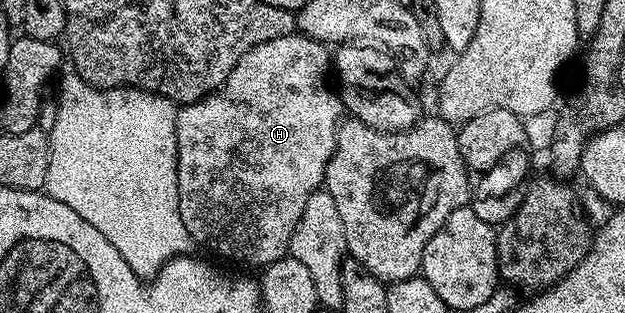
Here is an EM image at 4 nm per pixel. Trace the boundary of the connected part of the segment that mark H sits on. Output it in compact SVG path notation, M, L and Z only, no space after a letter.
M298 31L289 35L281 35L281 39L269 39L269 43L259 43L241 57L237 67L229 71L229 79L209 96L195 101L192 105L184 105L175 115L175 138L177 139L177 187L179 188L179 210L181 223L185 223L185 231L189 231L192 242L196 246L204 245L212 249L219 257L228 257L231 261L240 261L243 265L259 265L266 267L274 261L288 256L291 247L291 236L301 219L301 211L305 211L305 203L309 203L309 195L320 192L327 175L327 164L335 150L335 140L339 134L341 118L345 110L339 100L338 92L327 86L327 73L333 69L333 53L324 42L314 41Z

